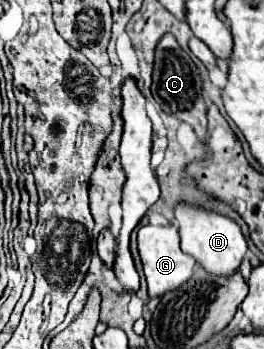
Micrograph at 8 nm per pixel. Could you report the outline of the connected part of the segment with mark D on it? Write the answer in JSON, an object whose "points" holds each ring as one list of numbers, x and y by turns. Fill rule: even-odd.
{"points":[[178,206,176,220,180,226,182,252,194,256,196,264,200,264,206,272,214,276,232,276,240,268,244,256,248,254,248,246,240,232,240,226,234,220,194,206]]}

